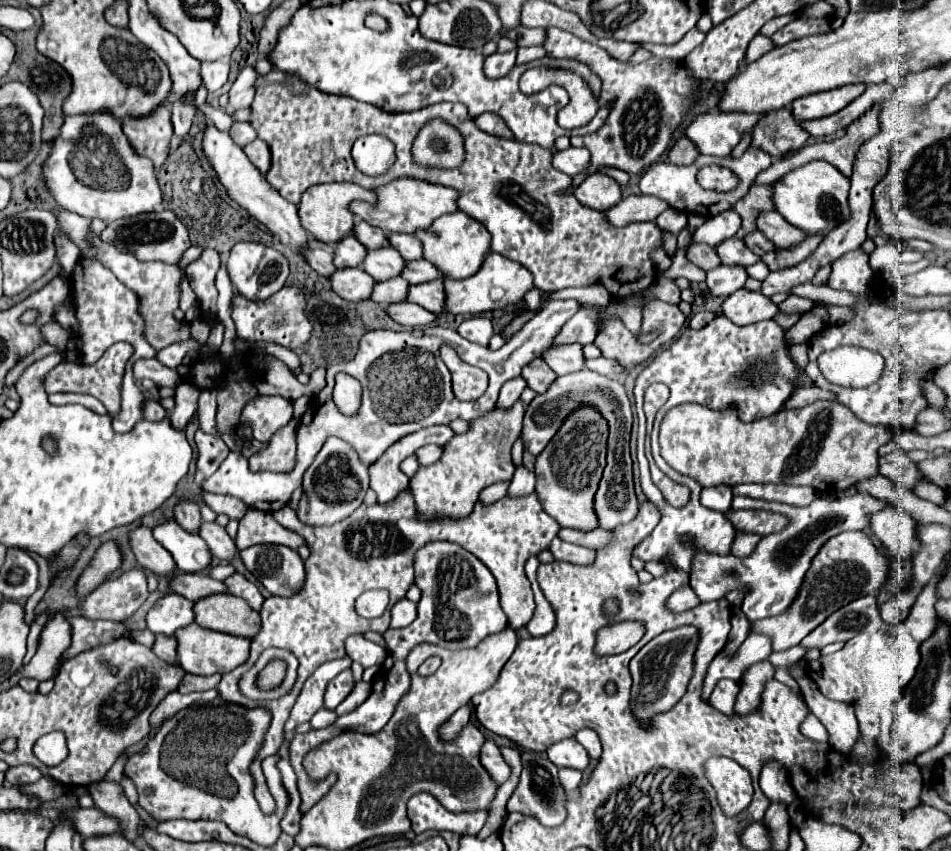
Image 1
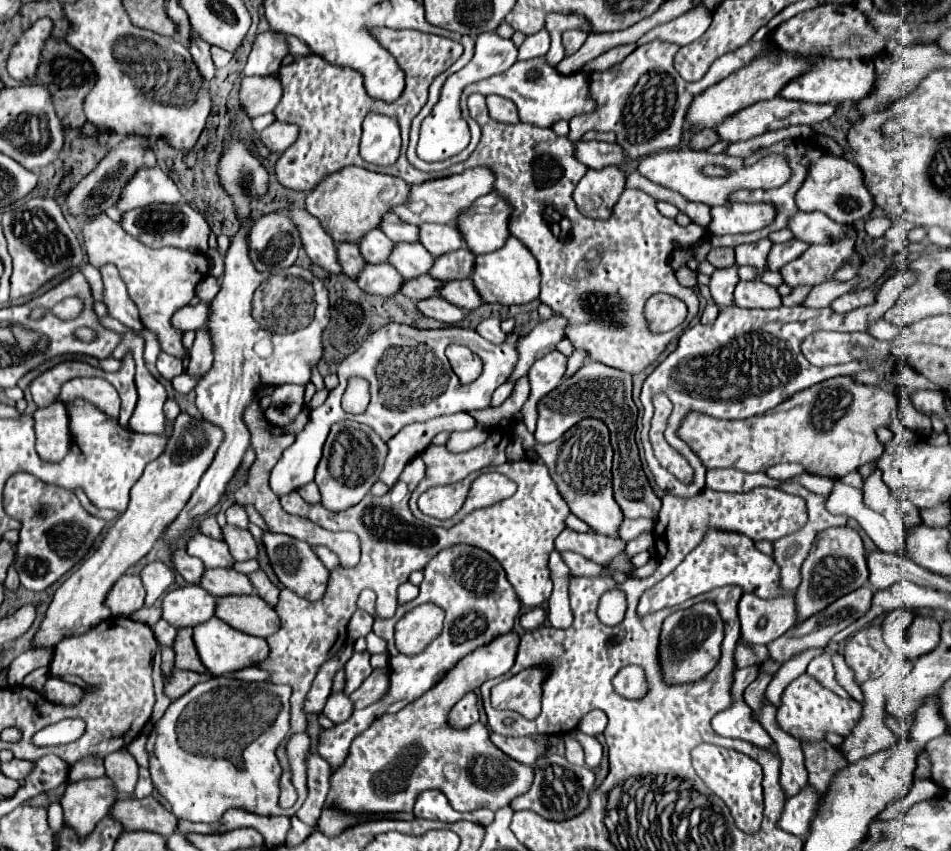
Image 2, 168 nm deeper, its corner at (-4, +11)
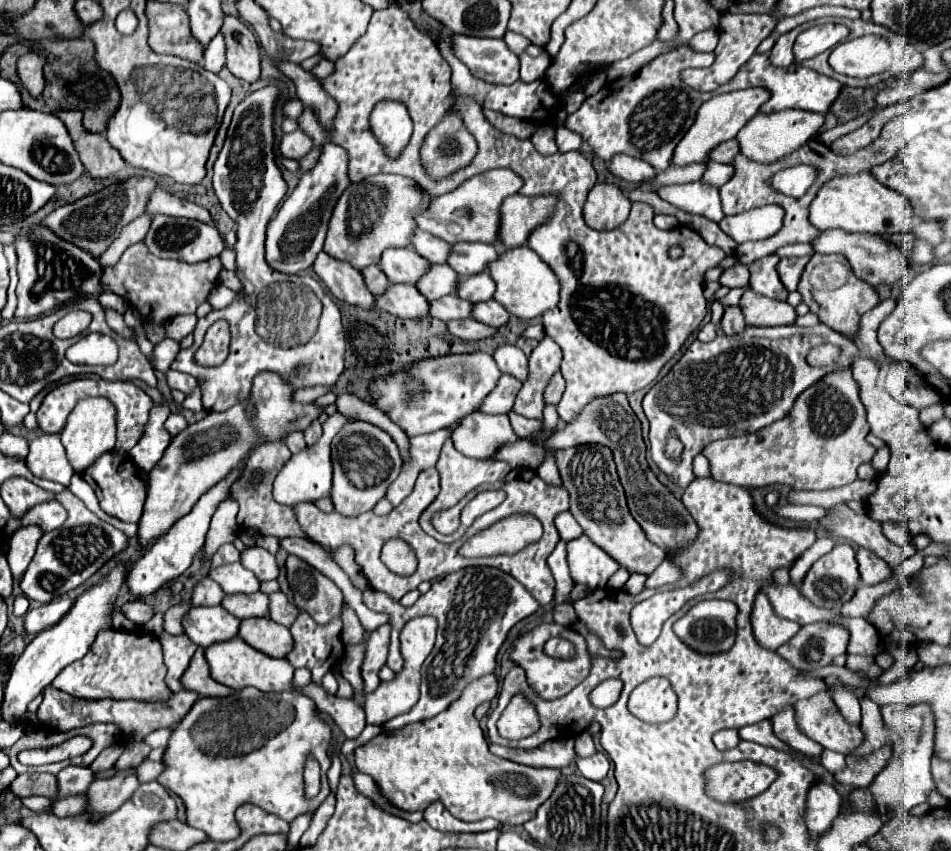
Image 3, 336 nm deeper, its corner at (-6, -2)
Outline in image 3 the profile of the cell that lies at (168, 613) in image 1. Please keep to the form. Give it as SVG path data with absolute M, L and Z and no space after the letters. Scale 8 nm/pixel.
M191 606L191 610L183 618L185 634L201 648L235 638L239 632L239 624L241 620L221 606Z

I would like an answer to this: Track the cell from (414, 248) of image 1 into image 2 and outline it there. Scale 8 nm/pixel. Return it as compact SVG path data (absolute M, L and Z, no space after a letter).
M419 225L419 243L433 255L439 257L449 251L457 251L465 247L461 233L453 225Z

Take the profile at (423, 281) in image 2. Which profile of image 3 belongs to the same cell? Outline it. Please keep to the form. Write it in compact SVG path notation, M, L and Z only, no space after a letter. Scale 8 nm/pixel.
M451 294L447 298L441 298L439 302L431 302L431 316L439 318L443 322L471 318L471 310L473 310L473 302L461 300L455 294Z

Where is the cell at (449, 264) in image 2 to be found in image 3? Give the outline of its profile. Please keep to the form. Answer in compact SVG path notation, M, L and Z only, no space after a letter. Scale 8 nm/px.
M479 274L475 278L463 278L463 286L459 286L459 298L469 302L487 302L495 294L495 282L489 274Z

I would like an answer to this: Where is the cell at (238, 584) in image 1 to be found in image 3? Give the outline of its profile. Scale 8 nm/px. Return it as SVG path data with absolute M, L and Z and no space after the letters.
M275 592L275 594L271 594L269 598L271 598L269 616L271 616L277 624L283 624L283 626L289 628L289 626L295 622L295 618L299 616L299 608L297 608L295 604L291 604L283 592Z

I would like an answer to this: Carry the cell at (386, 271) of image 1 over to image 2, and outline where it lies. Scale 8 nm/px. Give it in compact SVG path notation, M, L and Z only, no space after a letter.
M397 243L389 255L389 263L401 273L403 279L411 279L429 271L433 255L421 243Z

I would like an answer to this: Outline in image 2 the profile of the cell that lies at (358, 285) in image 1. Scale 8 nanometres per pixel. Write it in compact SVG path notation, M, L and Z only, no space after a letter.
M367 263L367 265L363 265L363 269L357 275L357 285L365 293L391 297L403 285L403 277L389 263L379 263L379 265Z

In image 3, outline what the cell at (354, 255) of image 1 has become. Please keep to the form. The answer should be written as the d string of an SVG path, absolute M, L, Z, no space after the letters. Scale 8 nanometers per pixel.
M391 248L383 252L379 268L391 284L417 284L431 268L431 262L419 256L413 248Z

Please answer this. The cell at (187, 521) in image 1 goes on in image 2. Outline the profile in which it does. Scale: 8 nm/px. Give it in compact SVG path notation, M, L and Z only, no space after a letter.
M213 515L205 517L205 519L199 523L199 531L201 531L201 533L205 533L205 535L209 535L209 537L221 539L221 529L219 529L219 525L217 525L217 521L215 521L215 517L213 517Z

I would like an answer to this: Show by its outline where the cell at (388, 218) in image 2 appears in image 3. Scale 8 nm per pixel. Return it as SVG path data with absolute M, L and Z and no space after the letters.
M425 230L415 232L413 248L419 250L419 254L423 254L433 264L447 264L447 258L451 254L451 244L449 242L437 238L437 236L433 236Z

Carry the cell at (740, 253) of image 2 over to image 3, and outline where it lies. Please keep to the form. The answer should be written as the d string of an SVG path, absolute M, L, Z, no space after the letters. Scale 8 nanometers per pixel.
M771 254L767 258L759 258L759 260L751 262L749 264L751 288L757 294L763 294L763 296L769 296L769 298L775 298L775 300L785 300L789 290L785 286L781 288L781 280L779 280L777 270L775 270L777 262L779 262L777 254Z

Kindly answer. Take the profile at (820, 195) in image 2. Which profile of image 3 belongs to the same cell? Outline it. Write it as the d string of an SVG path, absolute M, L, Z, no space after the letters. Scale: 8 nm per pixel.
M869 172L855 176L839 176L827 182L815 196L809 212L809 220L819 230L845 230L845 232L871 232L871 234L897 234L909 232L915 216L909 200L877 182Z

